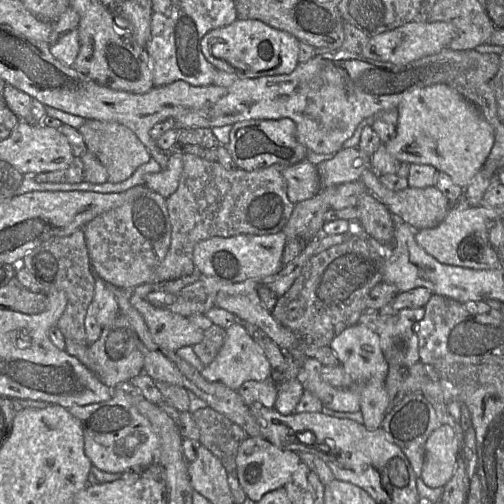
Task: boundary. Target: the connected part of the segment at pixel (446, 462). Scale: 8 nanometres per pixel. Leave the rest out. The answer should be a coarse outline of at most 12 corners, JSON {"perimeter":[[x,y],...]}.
{"perimeter":[[446,424],[425,445],[421,478],[430,488],[453,476],[459,441]]}

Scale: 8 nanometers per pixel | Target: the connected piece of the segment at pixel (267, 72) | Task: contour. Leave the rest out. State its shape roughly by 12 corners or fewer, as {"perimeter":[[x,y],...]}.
{"perimeter":[[256,19],[207,32],[217,70],[242,79],[291,73],[299,40]]}

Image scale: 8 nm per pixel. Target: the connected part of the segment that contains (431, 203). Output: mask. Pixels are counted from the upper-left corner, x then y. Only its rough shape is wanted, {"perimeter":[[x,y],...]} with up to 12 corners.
{"perimeter":[[372,169],[360,181],[414,231],[439,225],[452,205],[435,186],[393,191]]}

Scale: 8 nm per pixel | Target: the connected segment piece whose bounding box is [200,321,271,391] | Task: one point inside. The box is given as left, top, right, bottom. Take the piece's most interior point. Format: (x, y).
(240, 359)

